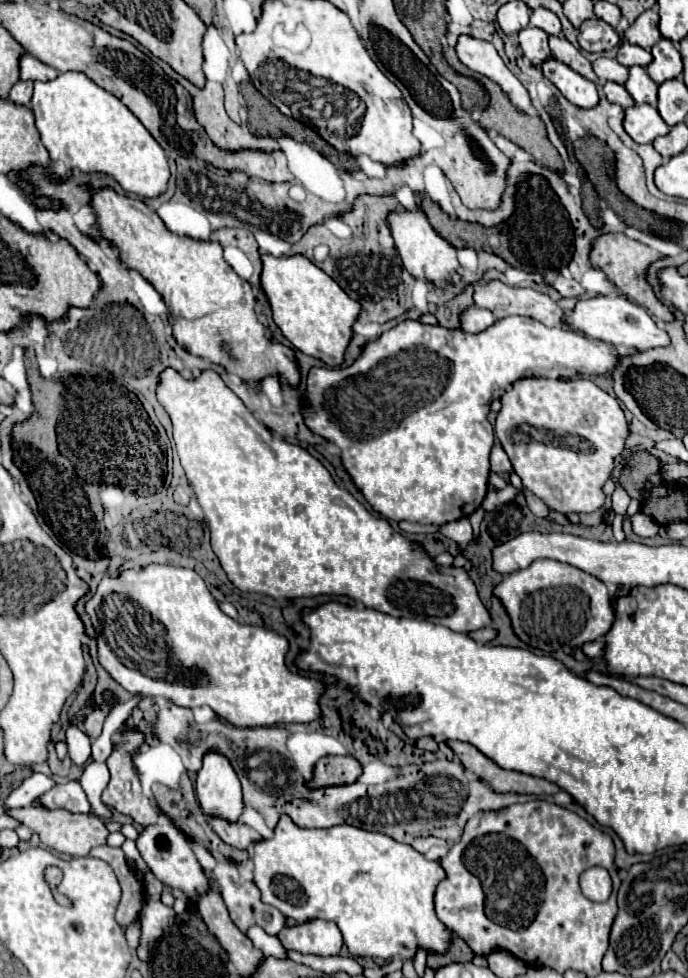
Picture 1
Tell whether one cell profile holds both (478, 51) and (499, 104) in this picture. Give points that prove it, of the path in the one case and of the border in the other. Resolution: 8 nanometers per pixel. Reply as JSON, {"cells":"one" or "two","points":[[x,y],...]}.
{"cells":"two","points":[[455,48],[460,62],[472,70],[472,72],[481,74],[500,86],[502,92],[506,94],[518,112],[538,117]]}

